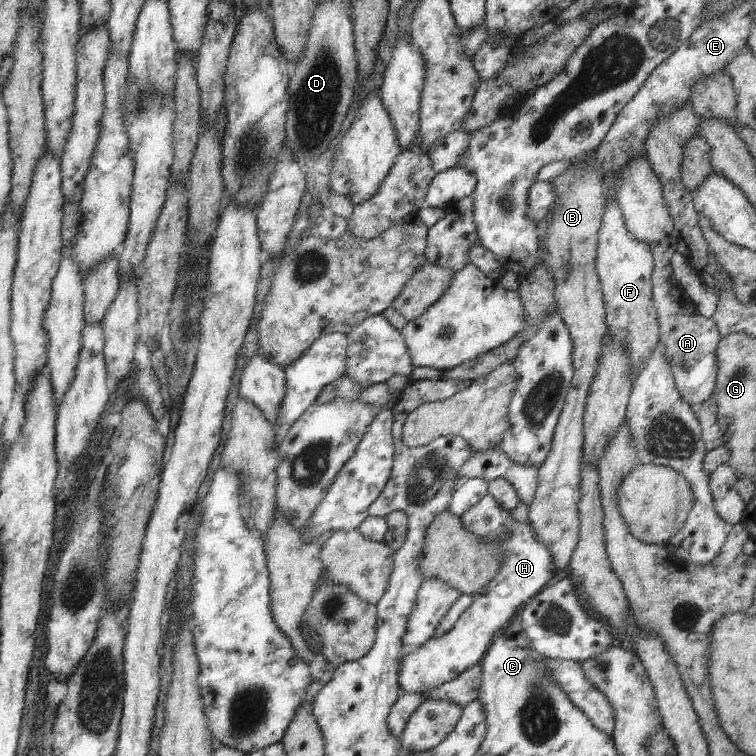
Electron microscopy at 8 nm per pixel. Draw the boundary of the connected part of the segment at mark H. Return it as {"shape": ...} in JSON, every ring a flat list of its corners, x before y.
{"shape":[[488,494,475,504,462,516,462,521,472,533,502,544,502,568,485,593,473,595,474,604,459,618,450,633,434,637,402,660,399,680,403,691,423,694,429,689,446,685,471,667,481,664,490,644,498,636,499,628,515,614,517,606,527,602,544,587,543,584,547,584,549,578,553,578,552,558,548,548,536,539,527,523,512,520,509,511,503,510,493,496]]}

